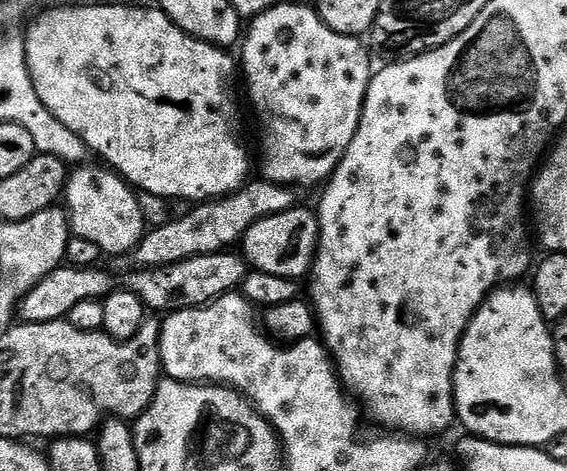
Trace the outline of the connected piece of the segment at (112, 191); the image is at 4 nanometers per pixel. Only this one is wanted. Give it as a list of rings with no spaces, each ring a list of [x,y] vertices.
[[[75,166],[66,181],[64,207],[70,217],[70,230],[77,238],[100,245],[107,256],[133,252],[148,230],[135,188],[105,166],[90,166]]]

